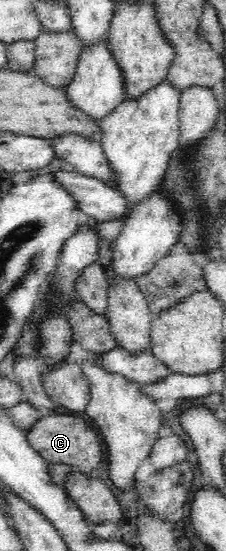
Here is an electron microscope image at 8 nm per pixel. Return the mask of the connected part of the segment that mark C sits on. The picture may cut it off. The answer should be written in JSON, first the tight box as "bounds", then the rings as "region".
{"bounds":[27,412,107,484],"region":[[[63,412],[61,415],[51,413],[39,418],[33,426],[27,432],[29,445],[35,448],[43,456],[43,459],[49,463],[51,480],[55,483],[63,484],[69,473],[75,471],[75,469],[86,474],[91,473],[107,457],[107,451],[105,451],[105,445],[103,445],[104,437],[102,437],[100,429],[85,415],[68,412]]]}

